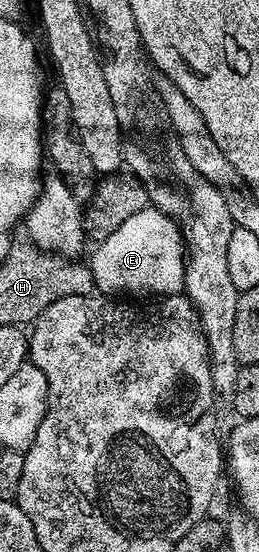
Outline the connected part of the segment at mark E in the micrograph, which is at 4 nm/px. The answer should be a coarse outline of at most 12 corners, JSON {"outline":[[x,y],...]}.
{"outline":[[148,207],[89,258],[103,295],[179,295],[174,219]]}

